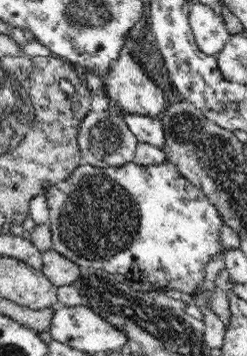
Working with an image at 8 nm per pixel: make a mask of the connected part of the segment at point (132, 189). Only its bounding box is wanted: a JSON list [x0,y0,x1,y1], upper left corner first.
[46,160,224,294]

